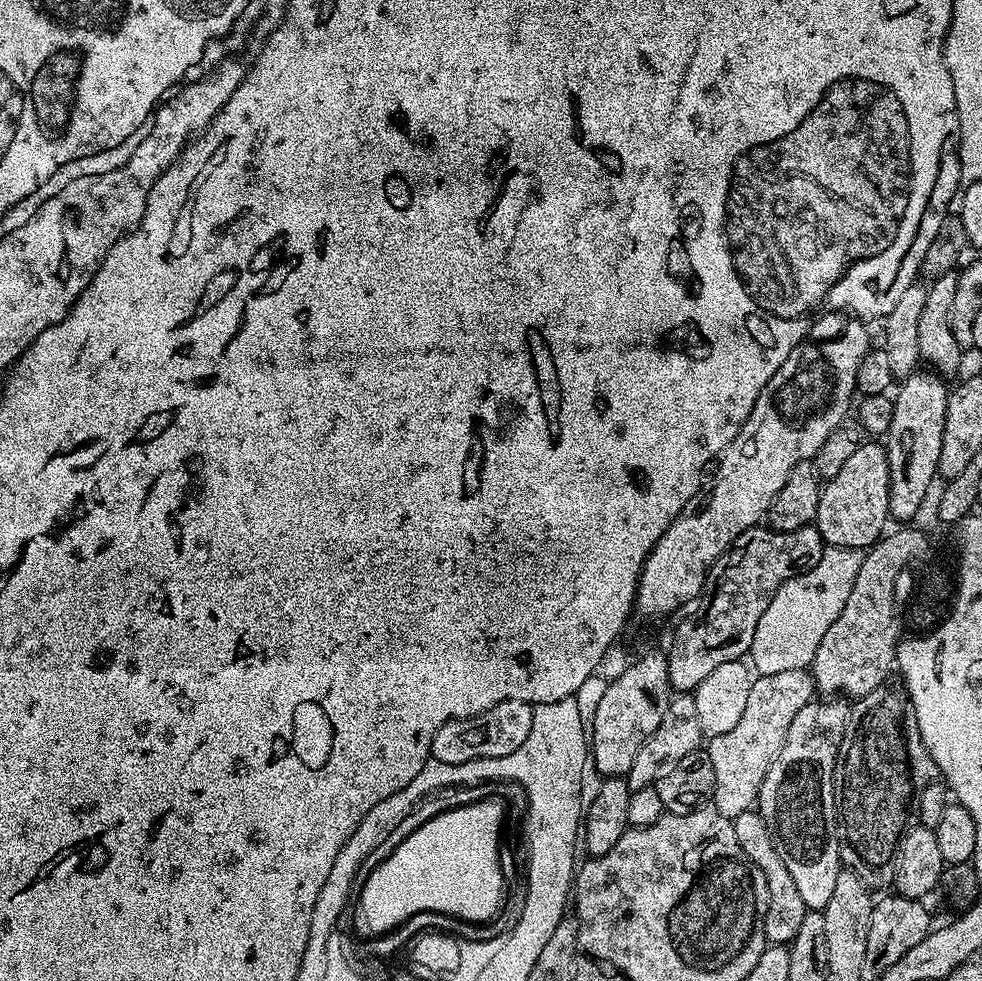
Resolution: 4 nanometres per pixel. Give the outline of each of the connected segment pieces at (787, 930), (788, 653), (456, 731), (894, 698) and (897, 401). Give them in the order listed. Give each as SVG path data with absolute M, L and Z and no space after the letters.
M758 810L743 812L732 820L734 835L738 838L738 846L746 850L746 858L750 858L766 874L766 890L768 898L764 909L764 929L769 945L788 946L792 939L798 934L798 929L802 927L802 918L810 909L806 902L802 902L801 895L798 894L798 885L794 882L794 877L790 870L786 870L786 862L782 862L782 854L774 846L774 838L770 834L767 822L762 818Z
M825 547L818 566L807 568L778 586L778 594L770 598L770 606L766 606L758 630L754 630L750 664L756 676L807 669L811 665L823 634L846 606L864 555L859 548Z
M521 700L498 702L498 706L490 706L482 714L467 716L461 720L448 720L432 739L431 759L447 764L474 762L482 758L502 758L506 754L514 754L526 737L530 734L530 726L534 726L533 705Z
M888 682L883 687L870 690L851 705L848 725L840 743L840 757L836 759L834 794L840 863L847 871L861 876L869 886L893 883L894 876L890 869L898 855L900 838L909 823L908 816L904 812L911 813L917 793L926 790L926 786L937 783L938 780L936 763L934 758L930 758L930 750L926 750L926 742L922 742L922 734L918 730L918 718L914 714L908 689L903 683L892 683Z
M917 370L901 381L894 394L894 413L890 420L890 430L884 437L884 445L888 451L890 466L890 510L889 517L893 521L912 522L920 512L928 491L932 488L932 479L937 479L940 467L938 458L942 454L942 433L945 429L946 406L948 405L949 387L945 386L941 375L930 370Z

